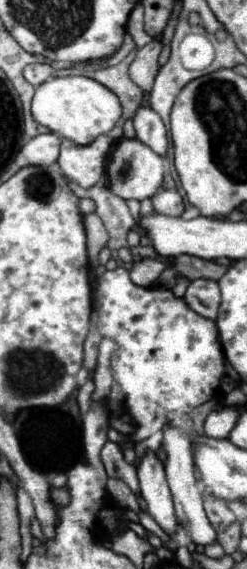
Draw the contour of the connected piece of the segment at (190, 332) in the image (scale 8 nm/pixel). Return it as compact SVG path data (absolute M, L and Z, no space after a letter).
M125 267L115 271L105 271L97 283L99 289L99 331L103 337L109 337L117 343L117 363L115 363L115 381L125 393L125 405L131 419L139 411L139 421L143 419L145 409L181 409L181 415L203 405L217 391L225 375L225 359L221 351L219 331L213 319L207 319L195 313L183 297L175 297L171 289L147 289L139 287L129 279Z

